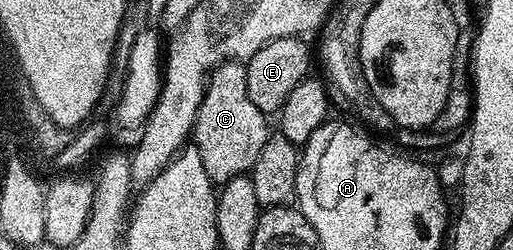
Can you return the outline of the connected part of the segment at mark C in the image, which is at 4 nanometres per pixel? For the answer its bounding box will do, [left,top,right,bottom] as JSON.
[190,62,270,185]

